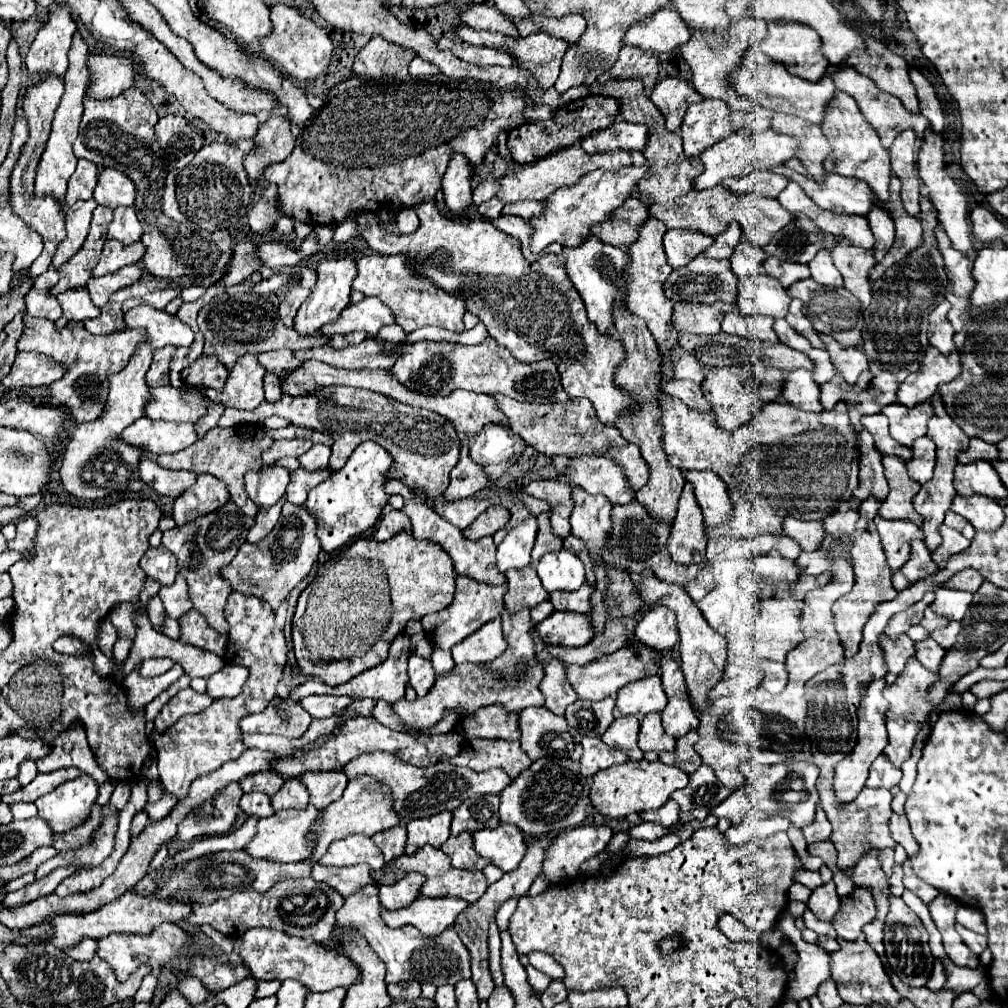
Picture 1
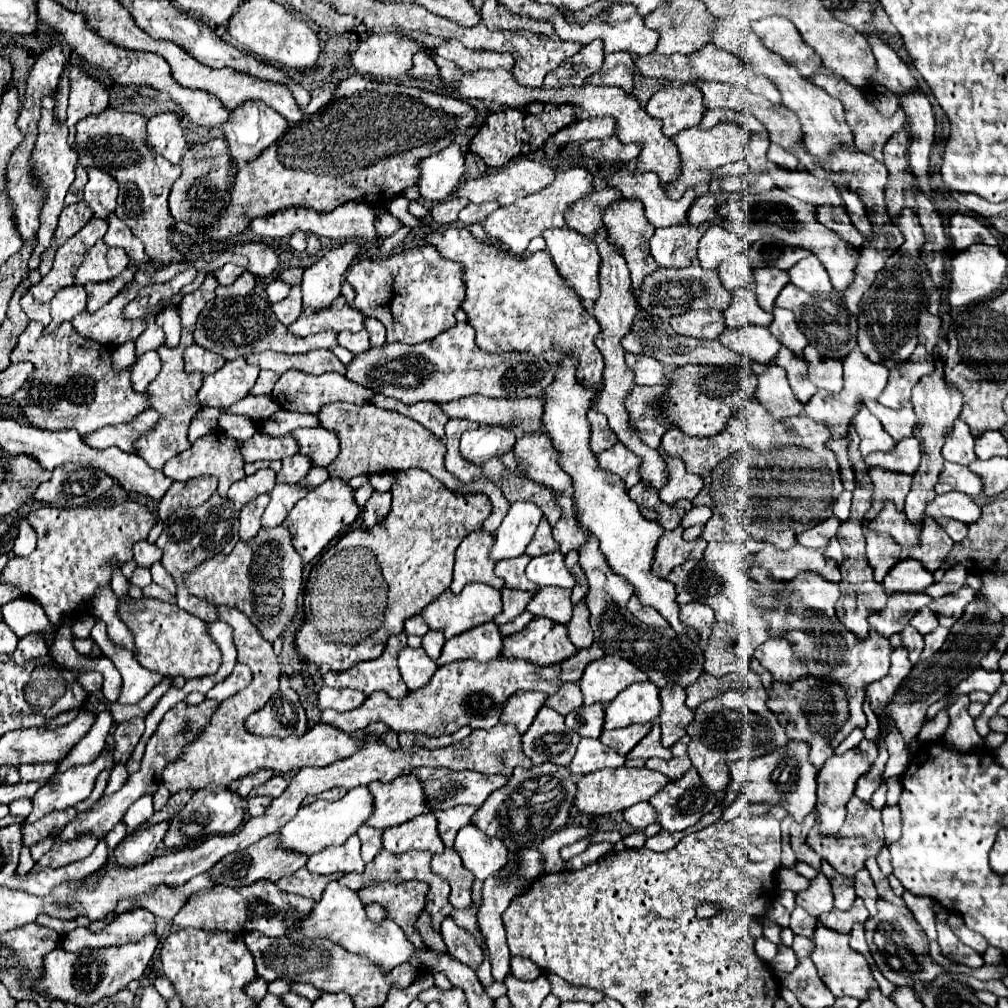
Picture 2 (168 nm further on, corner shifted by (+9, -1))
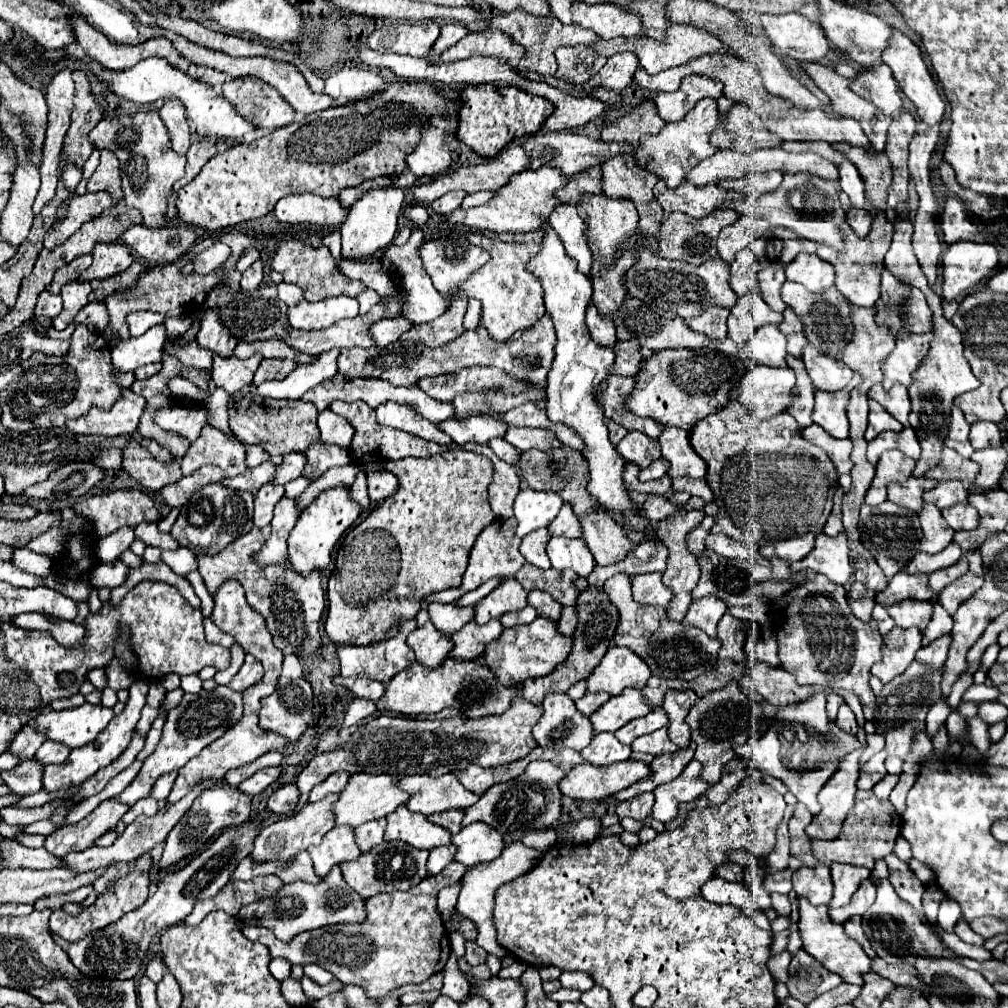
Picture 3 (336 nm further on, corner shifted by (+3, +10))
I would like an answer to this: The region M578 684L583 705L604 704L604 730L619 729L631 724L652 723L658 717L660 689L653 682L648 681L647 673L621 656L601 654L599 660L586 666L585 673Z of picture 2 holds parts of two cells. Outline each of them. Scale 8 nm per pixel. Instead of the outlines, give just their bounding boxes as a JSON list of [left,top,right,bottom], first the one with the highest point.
[[579,654,648,705],[604,681,660,730]]

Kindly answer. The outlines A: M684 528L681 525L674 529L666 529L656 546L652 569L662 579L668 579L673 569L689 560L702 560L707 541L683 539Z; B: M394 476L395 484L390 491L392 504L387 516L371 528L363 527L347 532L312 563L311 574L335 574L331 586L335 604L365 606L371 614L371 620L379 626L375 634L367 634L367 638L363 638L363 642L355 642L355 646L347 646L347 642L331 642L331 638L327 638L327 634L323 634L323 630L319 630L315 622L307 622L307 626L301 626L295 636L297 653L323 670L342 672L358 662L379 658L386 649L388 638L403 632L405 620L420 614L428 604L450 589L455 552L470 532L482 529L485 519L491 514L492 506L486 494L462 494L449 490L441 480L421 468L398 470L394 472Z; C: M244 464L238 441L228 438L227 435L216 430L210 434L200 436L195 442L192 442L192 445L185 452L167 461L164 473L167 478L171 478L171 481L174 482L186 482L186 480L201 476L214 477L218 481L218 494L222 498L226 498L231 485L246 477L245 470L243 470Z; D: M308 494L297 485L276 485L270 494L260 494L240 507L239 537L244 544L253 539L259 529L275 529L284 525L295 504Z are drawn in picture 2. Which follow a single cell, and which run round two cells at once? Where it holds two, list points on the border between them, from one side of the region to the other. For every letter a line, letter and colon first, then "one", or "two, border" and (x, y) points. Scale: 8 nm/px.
A: one
B: one
C: one
D: two, border (270, 494), (260, 517), (260, 524), (262, 526)

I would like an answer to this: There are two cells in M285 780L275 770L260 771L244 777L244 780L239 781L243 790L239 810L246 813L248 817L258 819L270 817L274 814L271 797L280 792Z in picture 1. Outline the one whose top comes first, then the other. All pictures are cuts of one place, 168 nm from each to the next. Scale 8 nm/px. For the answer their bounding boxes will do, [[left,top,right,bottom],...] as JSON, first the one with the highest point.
[[239,770,285,797],[239,792,274,819]]

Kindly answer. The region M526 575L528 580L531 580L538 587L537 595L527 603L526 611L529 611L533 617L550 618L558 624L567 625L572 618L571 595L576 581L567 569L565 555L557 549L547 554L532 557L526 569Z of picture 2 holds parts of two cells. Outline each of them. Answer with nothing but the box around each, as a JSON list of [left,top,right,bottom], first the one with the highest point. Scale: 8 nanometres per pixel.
[[526,549,576,589],[526,586,572,625]]

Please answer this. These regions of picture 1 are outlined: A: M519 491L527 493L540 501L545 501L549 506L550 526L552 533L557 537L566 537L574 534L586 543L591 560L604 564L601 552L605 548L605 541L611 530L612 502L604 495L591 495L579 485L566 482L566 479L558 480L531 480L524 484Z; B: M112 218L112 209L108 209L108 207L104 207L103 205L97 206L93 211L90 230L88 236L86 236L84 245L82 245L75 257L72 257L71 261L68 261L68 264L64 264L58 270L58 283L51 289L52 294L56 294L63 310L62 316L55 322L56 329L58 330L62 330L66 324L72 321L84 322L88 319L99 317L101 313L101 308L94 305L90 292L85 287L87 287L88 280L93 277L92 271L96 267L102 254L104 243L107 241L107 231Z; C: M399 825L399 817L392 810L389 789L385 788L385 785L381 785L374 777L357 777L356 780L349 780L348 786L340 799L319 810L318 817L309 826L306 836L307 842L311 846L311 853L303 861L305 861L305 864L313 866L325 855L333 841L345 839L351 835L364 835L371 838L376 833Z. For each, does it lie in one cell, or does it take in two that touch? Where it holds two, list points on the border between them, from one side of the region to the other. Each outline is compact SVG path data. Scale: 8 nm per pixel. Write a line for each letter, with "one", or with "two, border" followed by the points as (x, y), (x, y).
A: two, border (569, 484), (569, 496), (572, 505), (568, 514), (568, 523), (571, 533)
B: two, border (84, 288), (69, 288), (56, 295)
C: one

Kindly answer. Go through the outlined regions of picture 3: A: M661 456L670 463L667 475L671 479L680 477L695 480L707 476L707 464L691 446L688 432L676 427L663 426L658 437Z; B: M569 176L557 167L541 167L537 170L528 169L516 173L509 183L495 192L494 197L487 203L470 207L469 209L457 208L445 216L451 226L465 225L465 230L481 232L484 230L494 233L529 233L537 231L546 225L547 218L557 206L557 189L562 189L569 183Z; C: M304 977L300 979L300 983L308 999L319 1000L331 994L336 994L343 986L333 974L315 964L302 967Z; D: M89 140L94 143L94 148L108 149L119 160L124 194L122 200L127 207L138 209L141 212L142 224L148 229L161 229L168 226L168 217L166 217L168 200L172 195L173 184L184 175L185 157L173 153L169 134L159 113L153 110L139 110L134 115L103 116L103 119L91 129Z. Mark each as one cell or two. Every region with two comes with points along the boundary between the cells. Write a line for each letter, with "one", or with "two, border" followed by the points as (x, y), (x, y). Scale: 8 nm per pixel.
A: one
B: one
C: two, border (304, 976), (308, 976), (321, 985), (336, 978)
D: one

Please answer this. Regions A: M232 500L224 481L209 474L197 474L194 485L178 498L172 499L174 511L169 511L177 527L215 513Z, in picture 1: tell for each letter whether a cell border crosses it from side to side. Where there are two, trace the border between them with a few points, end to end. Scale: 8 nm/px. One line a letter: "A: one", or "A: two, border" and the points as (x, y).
A: one

